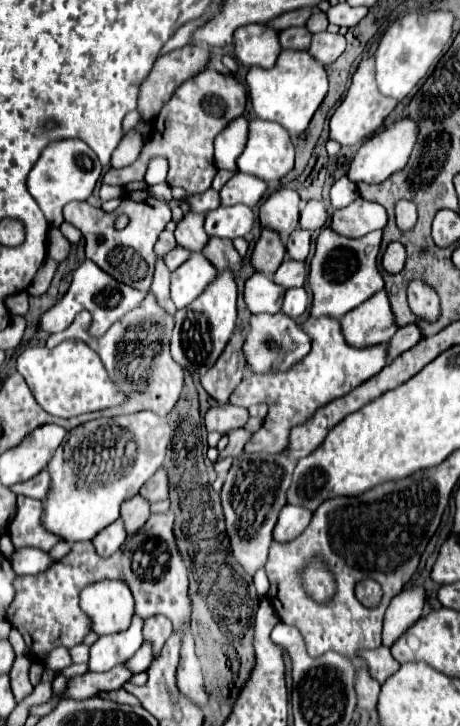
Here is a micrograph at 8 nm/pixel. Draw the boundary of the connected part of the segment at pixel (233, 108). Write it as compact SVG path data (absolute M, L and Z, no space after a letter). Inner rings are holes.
M210 68L202 70L200 74L184 82L180 88L176 88L172 98L164 104L162 112L154 120L164 126L162 128L154 126L152 138L148 144L144 144L138 160L126 168L118 168L118 170L110 168L104 174L104 182L114 186L126 186L130 182L144 180L148 162L156 156L162 156L170 164L170 174L168 174L170 186L180 186L188 194L198 194L202 190L208 190L216 176L212 142L228 122L242 116L246 108L246 100L248 100L246 88L234 76L222 76L220 72ZM206 106L210 106L210 112Z

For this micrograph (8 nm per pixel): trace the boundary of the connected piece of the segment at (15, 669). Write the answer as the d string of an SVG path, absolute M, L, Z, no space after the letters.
M18 656L14 660L14 666L10 670L10 686L12 686L12 694L16 698L16 702L20 702L22 698L26 698L28 694L32 694L34 686L28 680L28 670L30 670L30 658L26 656Z

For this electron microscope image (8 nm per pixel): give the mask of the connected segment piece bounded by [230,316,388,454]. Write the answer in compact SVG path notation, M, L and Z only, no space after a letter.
M310 316L302 324L302 330L310 334L312 342L312 350L302 362L298 362L288 372L250 374L250 376L246 374L242 382L234 388L234 394L230 394L230 402L236 406L252 406L252 404L268 406L268 414L264 418L262 428L250 436L250 442L244 446L244 452L268 452L268 454L282 452L288 444L288 434L294 426L312 418L312 414L330 400L352 392L356 386L378 374L388 364L386 346L382 344L370 348L348 346L342 336L340 322L336 318Z

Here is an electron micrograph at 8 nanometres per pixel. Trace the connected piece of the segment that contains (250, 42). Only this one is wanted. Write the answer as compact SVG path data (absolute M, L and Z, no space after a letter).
M248 24L236 30L234 34L236 60L242 66L262 66L272 68L282 46L278 42L278 32L270 30L266 24Z

